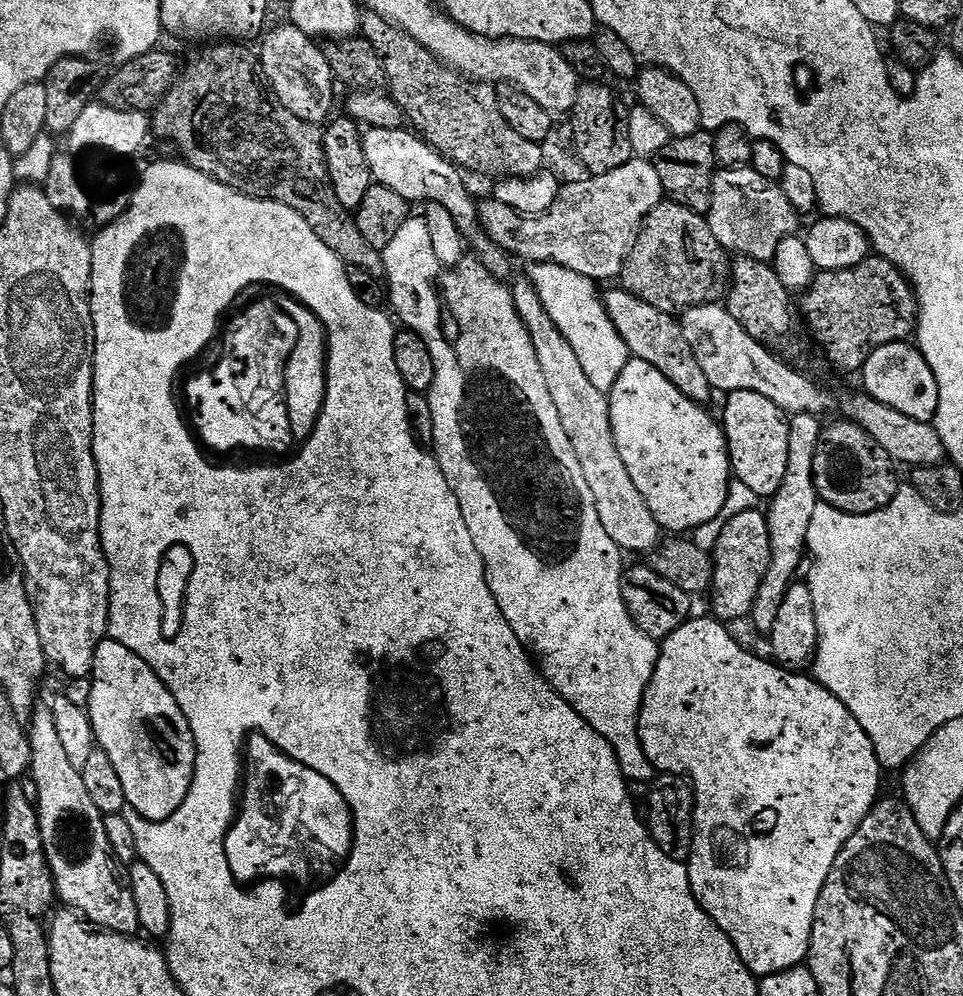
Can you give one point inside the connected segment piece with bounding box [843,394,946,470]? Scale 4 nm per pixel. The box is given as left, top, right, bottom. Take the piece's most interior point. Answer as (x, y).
(908, 441)

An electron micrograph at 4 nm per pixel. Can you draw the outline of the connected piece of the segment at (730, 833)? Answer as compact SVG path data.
M690 618L660 644L660 657L652 680L648 683L644 705L640 707L640 741L642 750L646 750L646 758L650 758L657 773L686 776L691 780L692 789L696 791L696 833L692 855L686 863L692 893L696 895L696 901L704 907L706 914L710 914L710 918L714 918L717 926L728 935L730 942L734 942L742 962L751 970L752 975L763 978L782 970L799 968L807 961L822 886L826 886L826 878L830 878L830 870L838 854L881 795L882 765L858 718L854 718L854 714L850 714L850 710L842 706L838 697L830 694L830 690L826 690L811 675L800 676L804 674L747 652L724 629L727 627L715 618L696 619Z

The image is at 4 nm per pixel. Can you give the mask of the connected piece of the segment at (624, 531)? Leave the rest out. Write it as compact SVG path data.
M520 278L517 284L511 285L511 290L518 314L530 334L530 340L534 342L542 374L546 374L550 398L554 398L554 406L558 406L562 430L566 430L566 438L570 438L570 446L574 446L574 454L578 454L578 463L582 465L582 474L586 474L586 482L594 493L594 506L598 506L602 527L625 553L651 553L661 543L662 529L650 506L646 506L646 498L638 494L638 486L634 486L618 454L606 393L598 390L598 386L593 386L590 378L586 378L586 370L582 370L578 354L574 354L562 330L554 326L554 318L546 314L546 306L542 306L542 298L538 298L532 283L527 278Z

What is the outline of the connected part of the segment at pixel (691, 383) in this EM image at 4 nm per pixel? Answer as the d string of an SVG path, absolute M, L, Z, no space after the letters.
M623 286L612 287L616 288L603 293L606 314L610 314L610 322L614 322L614 328L618 334L622 334L622 342L626 342L629 353L635 359L650 362L650 366L674 382L674 386L678 386L686 398L698 405L707 405L707 400L714 396L714 389L702 366L698 366L698 358L694 358L694 350L686 338L683 323L673 313L658 310L650 306L650 302L642 302L642 298L630 294Z

